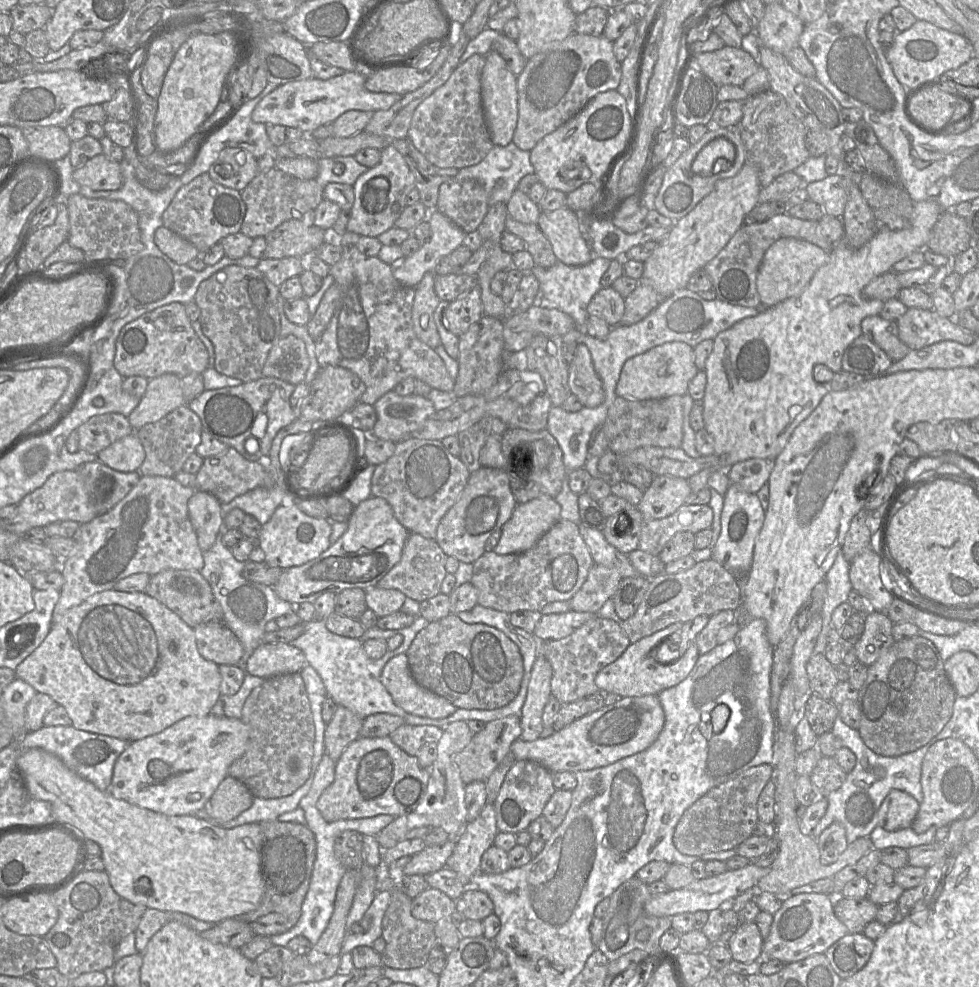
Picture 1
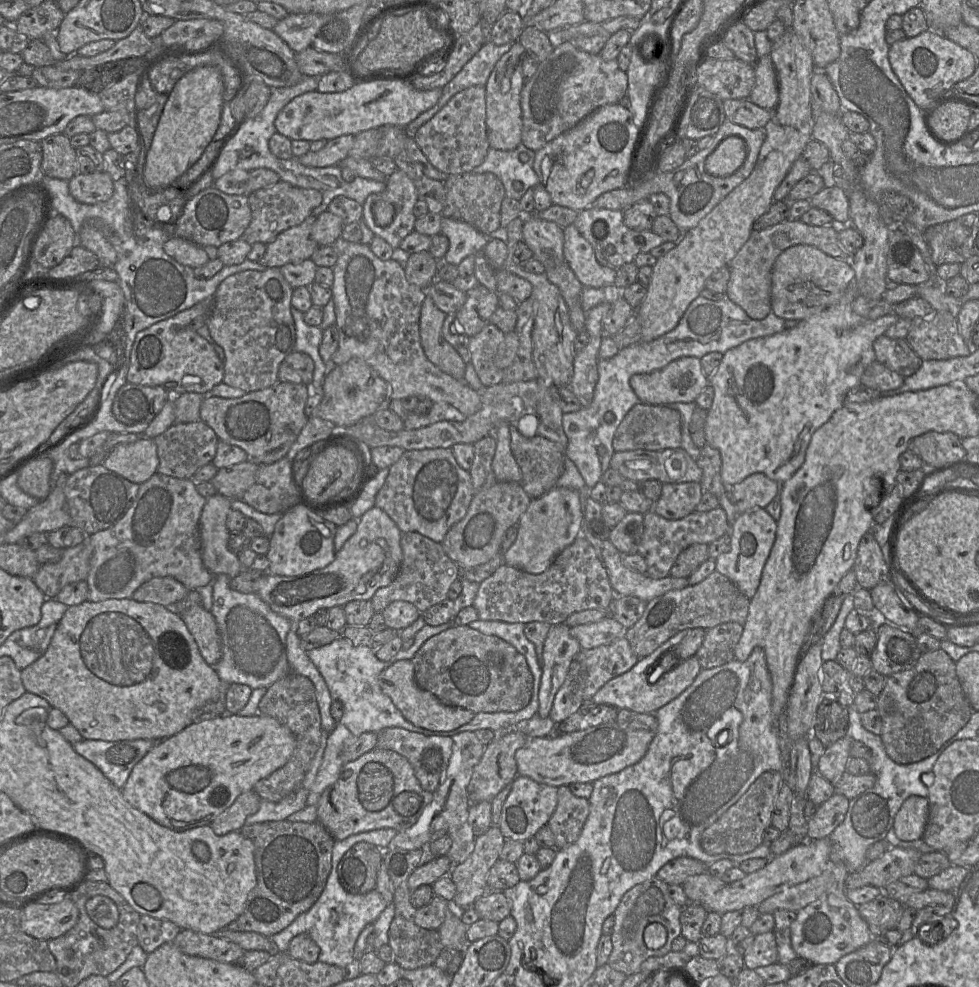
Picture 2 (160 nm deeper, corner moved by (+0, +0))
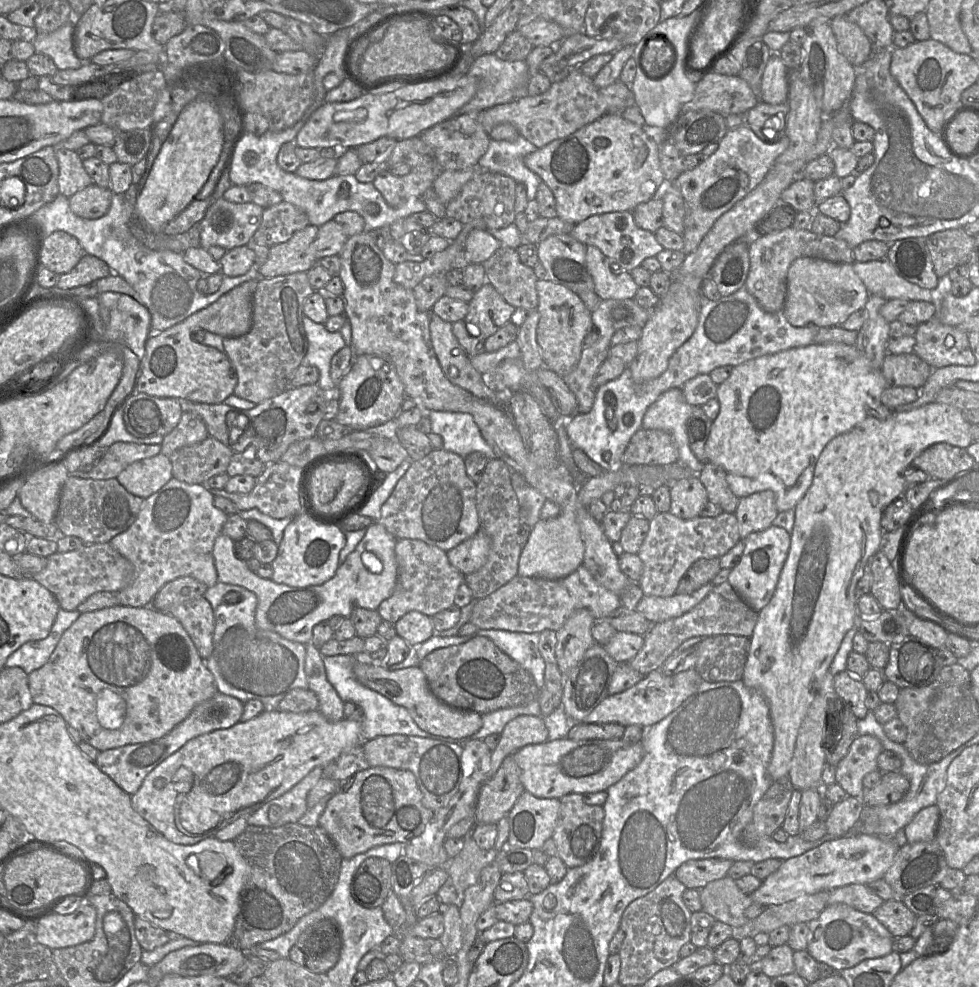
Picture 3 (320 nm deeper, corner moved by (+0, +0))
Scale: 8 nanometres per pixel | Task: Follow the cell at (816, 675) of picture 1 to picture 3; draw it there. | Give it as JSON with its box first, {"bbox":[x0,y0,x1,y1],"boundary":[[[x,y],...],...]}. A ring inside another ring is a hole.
{"bbox":[833,670,868,719],"boundary":[[[848,670],[833,676],[833,684],[836,694],[850,707],[858,719],[864,718],[868,713],[865,704],[867,688],[861,678],[850,675]]]}

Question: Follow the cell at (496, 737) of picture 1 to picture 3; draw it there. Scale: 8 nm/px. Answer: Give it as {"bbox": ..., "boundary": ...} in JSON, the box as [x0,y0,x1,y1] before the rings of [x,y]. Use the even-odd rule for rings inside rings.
{"bbox":[475,755,525,824],"boundary":[[[513,755],[507,756],[497,772],[490,776],[480,787],[475,815],[477,824],[497,824],[500,819],[508,817],[519,796],[525,791],[521,782],[521,772]]]}

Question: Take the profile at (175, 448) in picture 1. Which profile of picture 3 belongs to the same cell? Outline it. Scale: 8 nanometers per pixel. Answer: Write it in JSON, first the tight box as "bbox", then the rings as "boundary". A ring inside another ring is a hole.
{"bbox":[168,436,233,484],"boundary":[[[208,436],[205,440],[175,450],[168,458],[172,465],[173,477],[188,484],[202,484],[209,478],[225,474],[233,451],[217,439]]]}

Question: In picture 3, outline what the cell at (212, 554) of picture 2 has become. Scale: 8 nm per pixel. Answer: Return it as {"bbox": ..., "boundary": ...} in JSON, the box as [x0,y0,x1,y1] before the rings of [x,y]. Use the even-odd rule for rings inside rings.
{"bbox":[213,522,397,645],"boundary":[[[374,522],[366,528],[362,540],[330,580],[304,588],[275,583],[250,571],[245,562],[236,557],[235,541],[224,533],[215,540],[213,558],[219,582],[245,587],[256,595],[255,622],[258,628],[306,645],[311,643],[313,627],[318,623],[328,621],[334,615],[349,617],[355,607],[377,610],[380,603],[392,595],[397,580],[396,542],[383,525]]]}

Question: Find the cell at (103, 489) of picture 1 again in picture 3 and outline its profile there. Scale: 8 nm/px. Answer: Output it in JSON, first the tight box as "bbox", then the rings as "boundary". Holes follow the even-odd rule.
{"bbox":[54,475,143,544],"boundary":[[[69,475],[60,493],[54,523],[60,536],[74,536],[84,544],[109,543],[113,537],[131,526],[143,501],[129,493],[116,478],[95,480]]]}

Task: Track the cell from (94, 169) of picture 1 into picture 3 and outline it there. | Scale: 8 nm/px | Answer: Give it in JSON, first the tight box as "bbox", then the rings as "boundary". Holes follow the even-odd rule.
{"bbox":[68,183,111,219],"boundary":[[[93,183],[69,197],[68,202],[75,215],[84,219],[98,219],[108,212],[111,198],[111,189]]]}

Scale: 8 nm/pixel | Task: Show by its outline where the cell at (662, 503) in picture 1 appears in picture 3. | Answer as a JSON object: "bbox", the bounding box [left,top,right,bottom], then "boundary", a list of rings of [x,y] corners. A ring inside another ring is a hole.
{"bbox":[670,475,708,519],"boundary":[[[698,475],[681,479],[670,486],[670,513],[680,519],[700,516],[708,500],[706,488]]]}

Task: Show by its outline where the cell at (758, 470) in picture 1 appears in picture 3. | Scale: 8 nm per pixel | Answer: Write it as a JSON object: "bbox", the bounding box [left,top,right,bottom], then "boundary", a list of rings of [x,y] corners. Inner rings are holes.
{"bbox":[735,490,777,540],"boundary":[[[771,490],[756,492],[740,498],[735,511],[740,540],[746,538],[750,533],[769,528],[773,525],[777,514],[776,496]]]}

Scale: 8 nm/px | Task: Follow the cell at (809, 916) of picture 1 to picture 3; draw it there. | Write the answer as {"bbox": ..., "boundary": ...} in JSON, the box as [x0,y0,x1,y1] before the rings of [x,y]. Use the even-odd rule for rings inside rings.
{"bbox":[807,904,894,971],"boundary":[[[846,904],[827,905],[819,917],[809,921],[807,925],[807,952],[816,961],[826,963],[836,971],[852,968],[864,960],[883,957],[893,951],[894,936],[876,917]]]}

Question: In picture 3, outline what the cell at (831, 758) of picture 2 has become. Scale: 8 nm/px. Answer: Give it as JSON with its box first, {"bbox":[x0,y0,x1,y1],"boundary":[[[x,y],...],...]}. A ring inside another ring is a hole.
{"bbox":[835,735,885,798],"boundary":[[[859,735],[851,744],[847,755],[835,767],[836,782],[852,797],[861,798],[863,778],[878,770],[877,759],[885,750],[878,738]]]}

